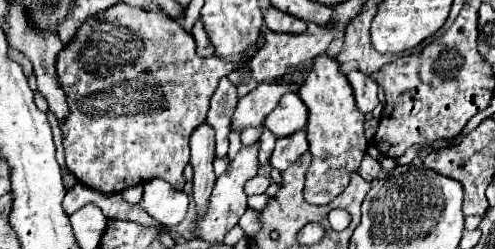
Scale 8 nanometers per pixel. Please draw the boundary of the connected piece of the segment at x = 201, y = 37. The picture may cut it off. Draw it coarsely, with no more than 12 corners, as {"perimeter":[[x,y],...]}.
{"perimeter":[[197,19],[191,35],[195,37],[201,57],[215,55],[215,47]]}

